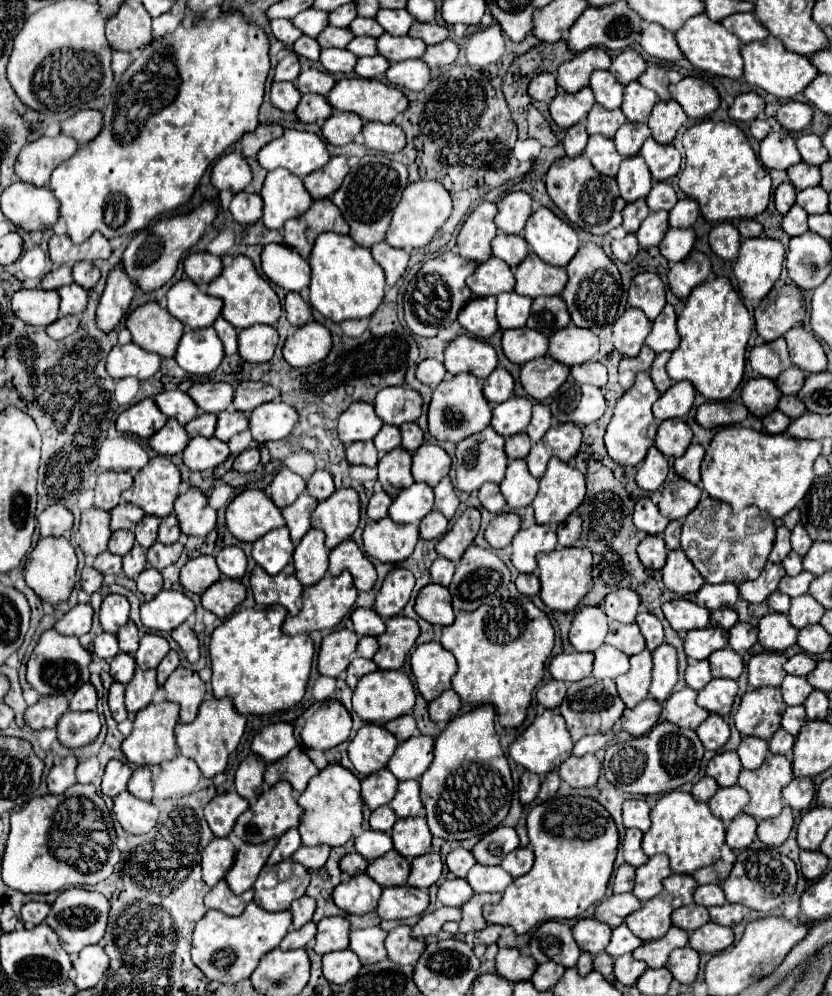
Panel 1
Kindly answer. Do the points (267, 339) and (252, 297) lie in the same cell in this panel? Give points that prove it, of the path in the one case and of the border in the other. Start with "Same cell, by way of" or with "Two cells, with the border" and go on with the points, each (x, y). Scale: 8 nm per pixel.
Two cells, with the border (239, 331), (244, 330), (244, 328), (249, 328), (254, 324), (267, 324), (276, 327)

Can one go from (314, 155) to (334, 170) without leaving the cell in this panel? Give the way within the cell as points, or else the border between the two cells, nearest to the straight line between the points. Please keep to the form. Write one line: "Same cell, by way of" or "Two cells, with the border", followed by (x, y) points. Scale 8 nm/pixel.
Two cells, with the border (303, 179), (308, 174), (311, 174), (312, 172), (315, 172), (316, 170), (323, 168), (330, 161), (331, 157)

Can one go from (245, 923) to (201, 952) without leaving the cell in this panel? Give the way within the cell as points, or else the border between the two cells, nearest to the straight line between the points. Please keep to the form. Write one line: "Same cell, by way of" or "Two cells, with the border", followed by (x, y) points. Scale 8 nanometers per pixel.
Same cell, by way of (223, 934)

